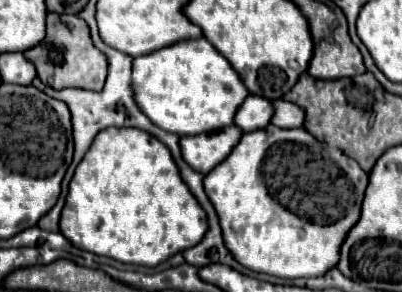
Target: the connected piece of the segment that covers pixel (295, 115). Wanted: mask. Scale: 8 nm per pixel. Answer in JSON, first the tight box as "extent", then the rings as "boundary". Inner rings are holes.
{"extent":[273,101,305,129],"boundary":[[[273,101],[275,105],[275,115],[273,115],[273,125],[283,127],[283,129],[295,129],[295,127],[303,127],[305,123],[305,111],[289,101]]]}

